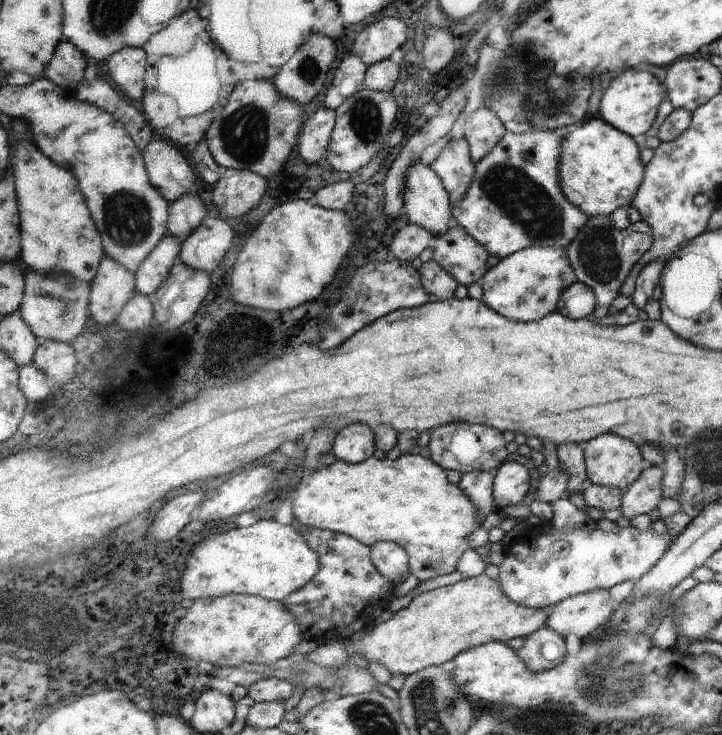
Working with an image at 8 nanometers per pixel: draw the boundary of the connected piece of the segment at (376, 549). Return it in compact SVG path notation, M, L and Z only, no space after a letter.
M381 540L381 544L373 544L371 548L373 566L377 566L381 574L389 576L391 582L401 582L407 574L411 574L411 558L399 544Z

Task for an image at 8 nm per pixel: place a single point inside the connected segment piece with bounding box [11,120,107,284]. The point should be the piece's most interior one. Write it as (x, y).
(57, 229)

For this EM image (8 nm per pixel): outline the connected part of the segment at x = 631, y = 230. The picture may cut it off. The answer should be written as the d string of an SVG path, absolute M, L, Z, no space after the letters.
M589 216L585 220L585 228L577 232L577 238L573 244L567 246L569 250L569 262L573 262L573 270L577 274L577 282L587 286L593 296L593 318L601 320L609 316L609 308L613 306L613 300L621 294L621 288L625 280L629 280L633 268L637 266L637 260L649 252L653 246L653 230L645 222L629 222L623 230L617 230L611 222L611 216Z

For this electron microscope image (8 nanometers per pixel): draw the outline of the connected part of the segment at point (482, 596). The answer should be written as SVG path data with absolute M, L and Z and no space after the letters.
M479 574L415 598L409 608L401 610L379 628L373 628L369 636L359 642L351 642L349 650L343 652L343 656L361 652L369 662L383 666L387 672L409 678L425 672L427 668L449 668L453 656L459 656L467 648L489 642L505 644L505 640L511 638L531 636L547 624L547 608L529 608L517 604L513 602L513 598L509 598L509 594L505 594L505 586L501 586L499 578Z

